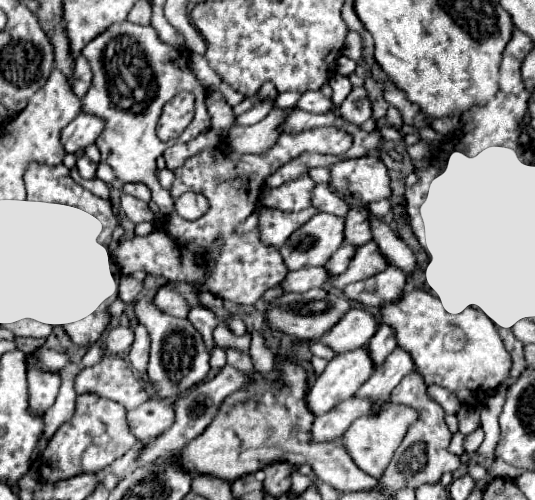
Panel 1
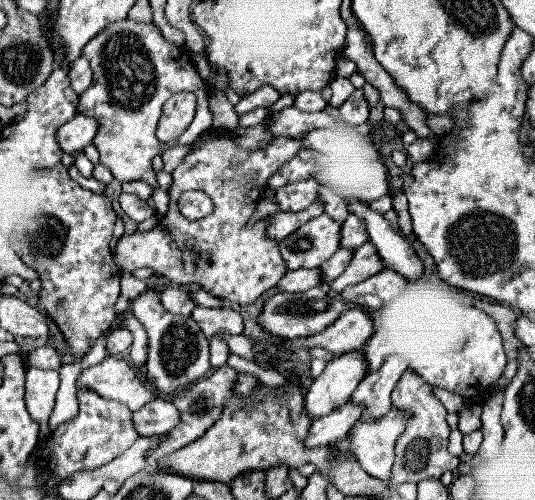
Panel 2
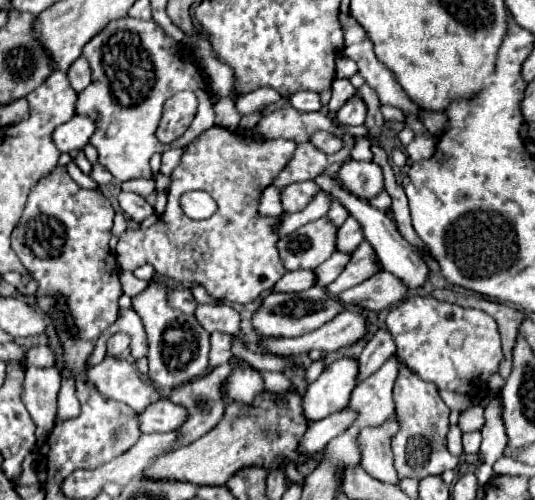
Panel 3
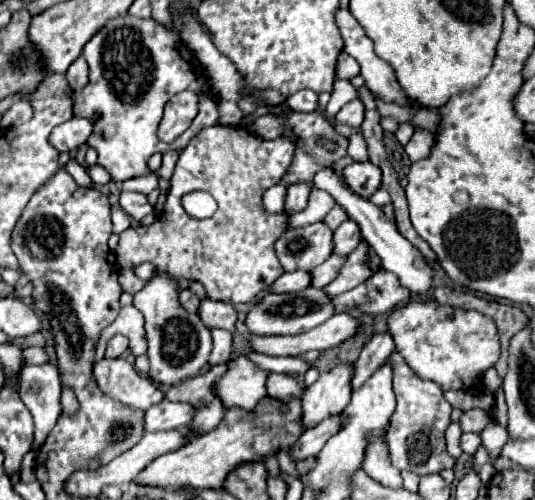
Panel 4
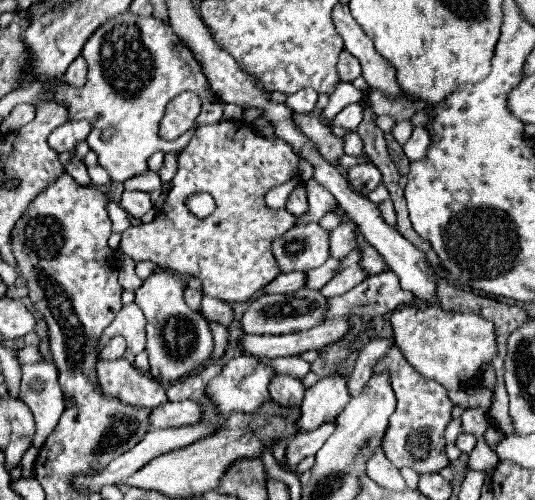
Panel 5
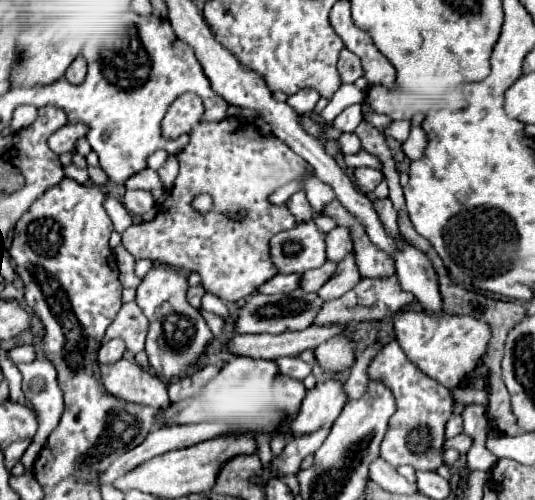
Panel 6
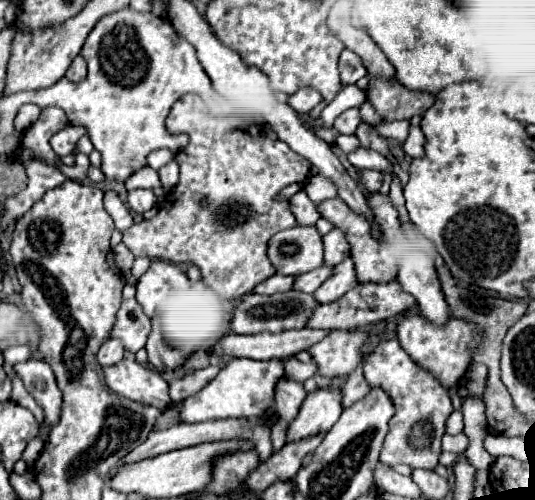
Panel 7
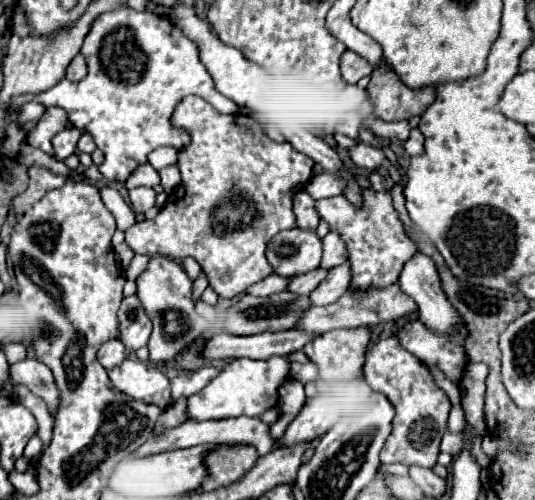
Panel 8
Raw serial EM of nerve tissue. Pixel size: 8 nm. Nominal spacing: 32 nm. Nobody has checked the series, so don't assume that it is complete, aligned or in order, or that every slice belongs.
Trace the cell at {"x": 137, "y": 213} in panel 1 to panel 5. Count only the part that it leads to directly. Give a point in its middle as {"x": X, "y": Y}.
{"x": 137, "y": 203}

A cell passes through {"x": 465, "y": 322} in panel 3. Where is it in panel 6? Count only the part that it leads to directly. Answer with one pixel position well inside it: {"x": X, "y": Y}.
{"x": 448, "y": 348}

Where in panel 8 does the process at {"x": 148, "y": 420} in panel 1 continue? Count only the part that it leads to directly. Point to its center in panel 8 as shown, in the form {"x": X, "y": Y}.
{"x": 248, "y": 388}

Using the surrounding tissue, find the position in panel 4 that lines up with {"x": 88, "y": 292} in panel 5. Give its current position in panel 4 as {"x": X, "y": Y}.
{"x": 88, "y": 292}

